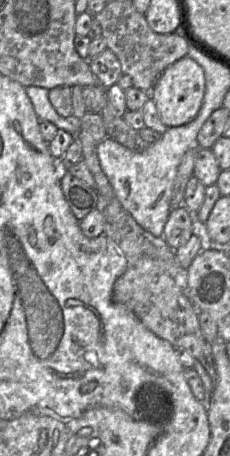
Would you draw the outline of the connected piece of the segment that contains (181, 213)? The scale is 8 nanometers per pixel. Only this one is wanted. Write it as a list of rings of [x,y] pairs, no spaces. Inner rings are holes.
[[[185,206],[172,209],[163,230],[163,239],[173,250],[184,245],[194,233],[196,221],[194,213]]]

